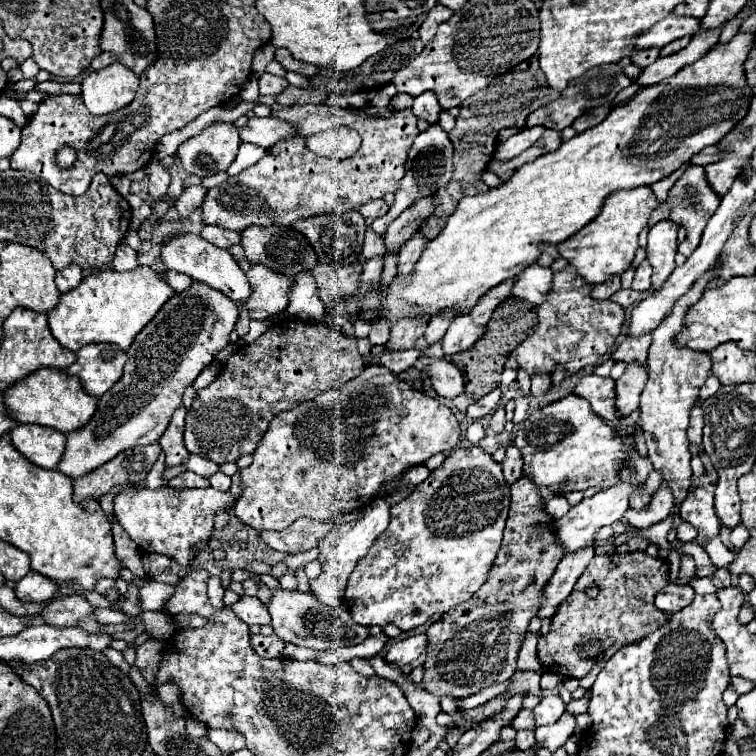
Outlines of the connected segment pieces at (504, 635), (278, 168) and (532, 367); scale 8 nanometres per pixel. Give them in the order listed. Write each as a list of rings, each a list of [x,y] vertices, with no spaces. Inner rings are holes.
[[[520,478],[510,490],[510,514],[490,576],[480,592],[468,600],[468,606],[462,604],[446,612],[426,630],[428,648],[422,688],[438,698],[452,696],[460,700],[502,684],[512,676],[528,624],[540,610],[544,582],[548,582],[564,556],[560,546],[556,546],[556,530],[552,530],[556,522],[546,512],[540,488],[534,486],[532,478]]]
[[[304,104],[272,110],[270,116],[286,120],[296,130],[296,134],[268,148],[266,156],[258,164],[210,188],[200,206],[204,224],[214,224],[240,232],[252,224],[290,226],[300,218],[310,218],[324,212],[344,214],[352,208],[360,208],[374,198],[382,198],[386,192],[396,192],[398,182],[406,172],[404,164],[408,150],[414,142],[414,136],[418,134],[416,116],[410,108],[394,110],[366,106],[350,112],[328,104]],[[350,116],[352,128],[358,130],[362,136],[362,146],[350,158],[336,162],[332,158],[318,156],[306,148],[308,136],[330,130],[338,124],[350,126]]]
[[[572,266],[554,272],[552,288],[546,294],[546,300],[536,306],[538,328],[524,342],[520,342],[508,358],[514,358],[522,370],[530,376],[538,372],[552,374],[558,366],[566,376],[574,376],[580,370],[598,364],[616,344],[616,338],[622,332],[624,308],[616,306],[612,300],[594,300],[590,296],[592,286],[576,276]]]

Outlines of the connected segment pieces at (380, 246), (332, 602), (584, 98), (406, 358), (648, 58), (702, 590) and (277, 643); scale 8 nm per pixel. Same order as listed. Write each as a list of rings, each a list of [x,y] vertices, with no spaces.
[[[368,232],[366,240],[364,240],[364,246],[362,246],[362,252],[356,258],[356,262],[358,264],[366,264],[370,258],[380,256],[382,252],[384,252],[384,238],[378,236],[378,234],[374,234],[374,232]]]
[[[378,498],[372,502],[372,506],[368,506],[362,516],[358,520],[352,520],[352,522],[344,522],[344,524],[336,524],[332,526],[324,538],[318,540],[318,560],[322,564],[322,576],[316,578],[314,584],[310,584],[310,590],[312,594],[316,594],[316,598],[320,602],[324,602],[326,606],[338,606],[344,598],[344,588],[346,588],[346,582],[348,582],[348,576],[350,572],[354,570],[356,562],[360,558],[364,558],[364,554],[368,554],[370,546],[374,544],[374,540],[388,528],[388,522],[390,522],[390,506]]]
[[[604,64],[604,66],[596,66],[592,70],[588,70],[586,74],[582,74],[580,78],[572,80],[568,84],[568,88],[560,94],[558,100],[534,110],[528,118],[526,118],[526,126],[544,126],[544,128],[552,128],[552,130],[562,130],[566,126],[570,126],[578,116],[582,116],[584,112],[596,108],[596,106],[604,106],[610,104],[616,94],[620,90],[624,90],[626,86],[630,86],[632,80],[624,74],[620,64]]]
[[[410,348],[410,350],[386,350],[378,358],[370,353],[367,359],[370,364],[375,363],[374,361],[380,361],[386,368],[390,368],[394,374],[400,374],[400,372],[408,370],[418,360],[420,354],[422,354],[422,350],[418,350],[418,348]]]
[[[634,50],[634,52],[632,52],[632,62],[638,64],[638,66],[642,66],[642,68],[646,68],[646,66],[650,66],[658,56],[660,56],[660,50]]]
[[[709,577],[694,578],[691,580],[690,585],[695,593],[700,595],[715,594],[717,592],[717,588],[712,584]]]
[[[254,634],[250,638],[252,648],[256,650],[256,654],[264,656],[264,658],[280,658],[282,650],[284,650],[284,642],[280,638],[274,636],[262,636],[262,634]]]

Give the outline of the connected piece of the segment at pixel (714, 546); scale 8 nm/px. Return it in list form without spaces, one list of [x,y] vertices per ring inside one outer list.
[[[720,538],[710,540],[708,546],[704,544],[704,550],[708,552],[710,560],[712,560],[716,566],[726,566],[726,564],[734,562],[734,558],[736,558],[736,552],[734,552],[734,550],[728,550],[728,548],[720,542]]]

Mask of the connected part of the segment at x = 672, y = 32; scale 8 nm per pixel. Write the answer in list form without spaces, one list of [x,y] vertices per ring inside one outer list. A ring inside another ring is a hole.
[[[670,14],[668,18],[656,22],[646,34],[642,34],[636,42],[636,48],[662,48],[670,44],[672,40],[678,40],[682,36],[694,36],[700,30],[698,18],[684,18]]]

